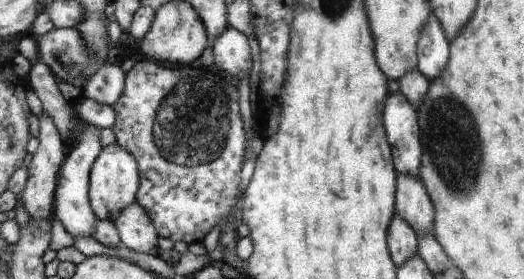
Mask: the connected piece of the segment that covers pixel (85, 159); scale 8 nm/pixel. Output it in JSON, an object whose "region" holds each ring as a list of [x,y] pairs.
{"region":[[[90,125],[85,128],[81,140],[73,144],[69,151],[67,161],[63,165],[63,172],[60,173],[58,195],[56,196],[53,215],[73,238],[92,236],[97,230],[97,215],[93,212],[89,200],[89,181],[92,164],[103,148],[99,138],[100,130]]]}

